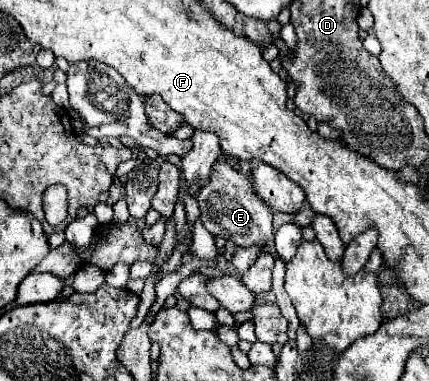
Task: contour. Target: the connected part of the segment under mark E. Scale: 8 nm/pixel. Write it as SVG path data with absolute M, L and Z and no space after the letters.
M219 153L219 157L215 159L209 183L199 190L197 201L201 209L201 223L211 235L221 235L225 239L231 239L239 247L263 241L267 245L265 251L269 251L273 239L273 223L271 223L273 211L255 195L251 181L229 165L227 155Z

